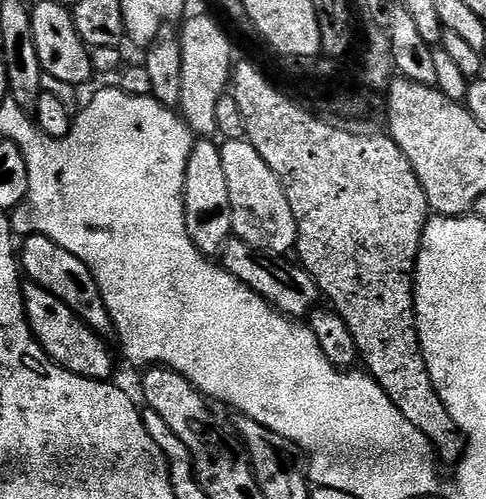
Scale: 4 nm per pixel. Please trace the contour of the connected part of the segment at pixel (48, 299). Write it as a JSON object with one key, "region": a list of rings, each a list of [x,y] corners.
{"region":[[[26,283],[22,287],[22,298],[34,338],[60,368],[93,381],[109,382],[113,378],[110,376],[114,373],[114,361],[110,358],[107,342],[93,333],[71,309],[64,307],[64,303],[56,299],[56,295],[44,291],[39,285]]]}

